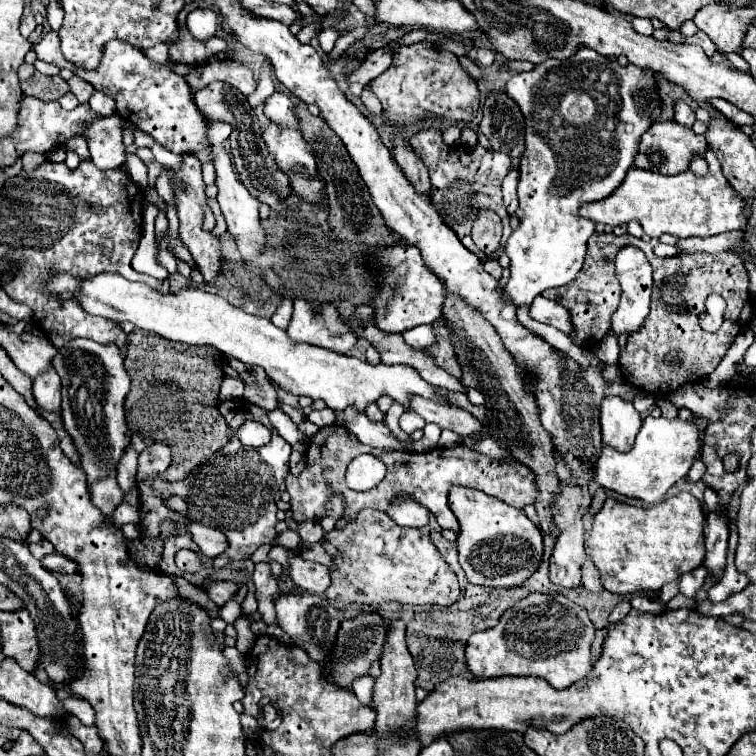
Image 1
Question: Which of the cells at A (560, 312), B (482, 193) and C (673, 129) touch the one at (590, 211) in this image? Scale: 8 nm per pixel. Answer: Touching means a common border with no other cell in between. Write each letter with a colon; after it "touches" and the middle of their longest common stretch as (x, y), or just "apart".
A: apart
B: apart
C: touches (658, 172)

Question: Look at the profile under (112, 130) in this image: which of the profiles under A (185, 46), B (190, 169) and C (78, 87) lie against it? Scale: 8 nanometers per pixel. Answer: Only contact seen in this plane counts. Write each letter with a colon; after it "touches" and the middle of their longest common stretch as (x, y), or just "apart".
A: apart
B: apart
C: apart

